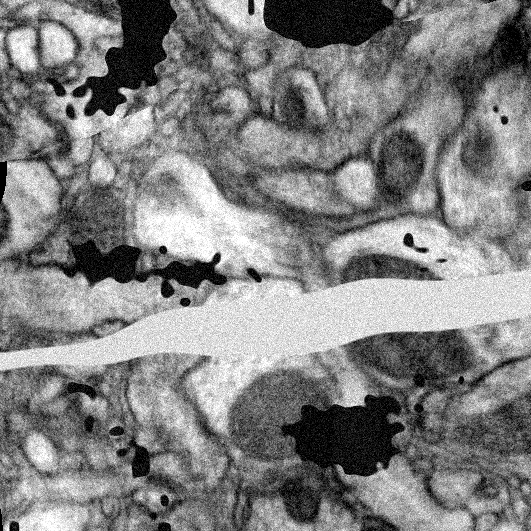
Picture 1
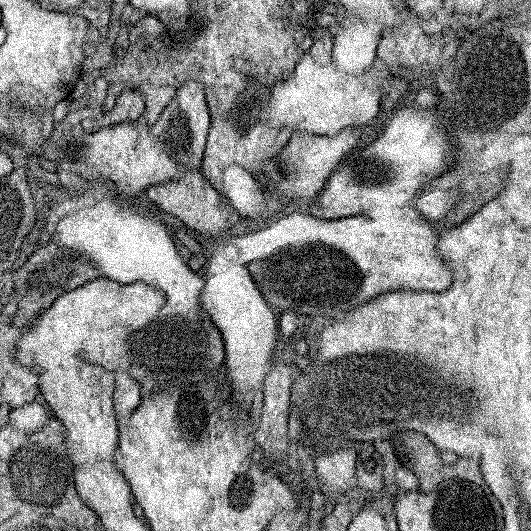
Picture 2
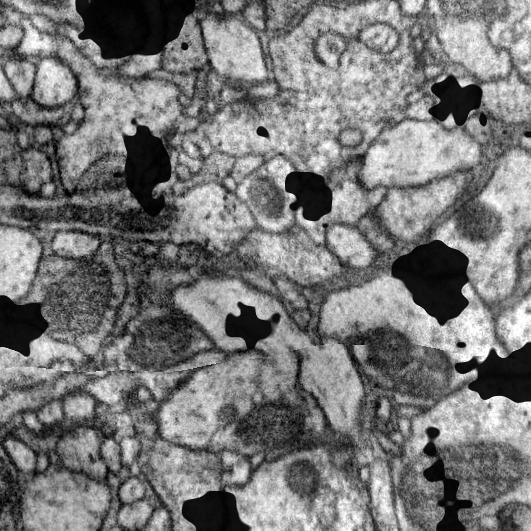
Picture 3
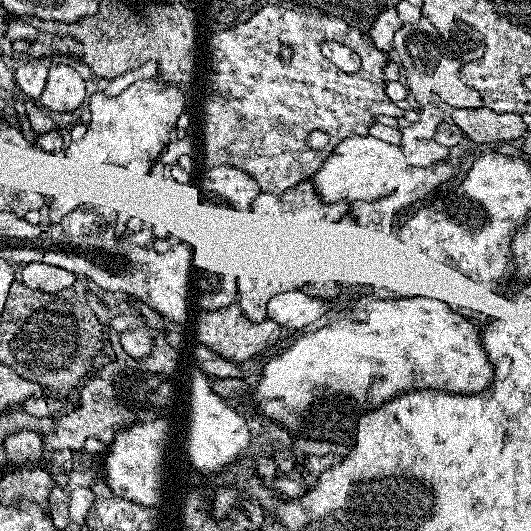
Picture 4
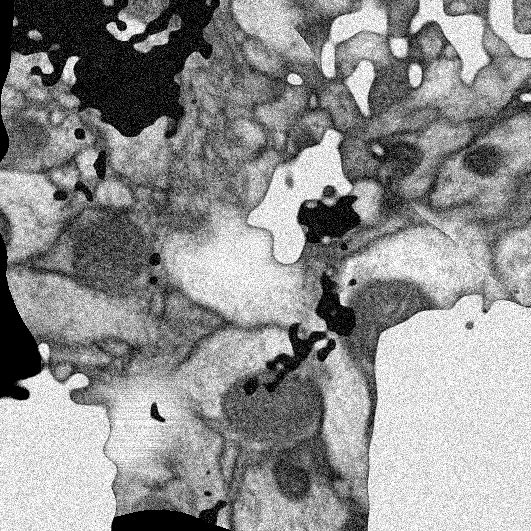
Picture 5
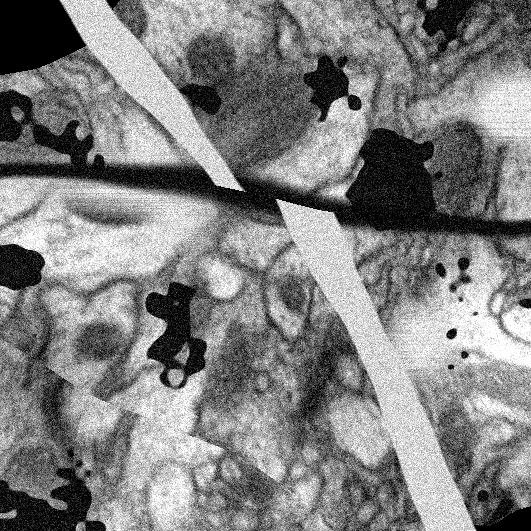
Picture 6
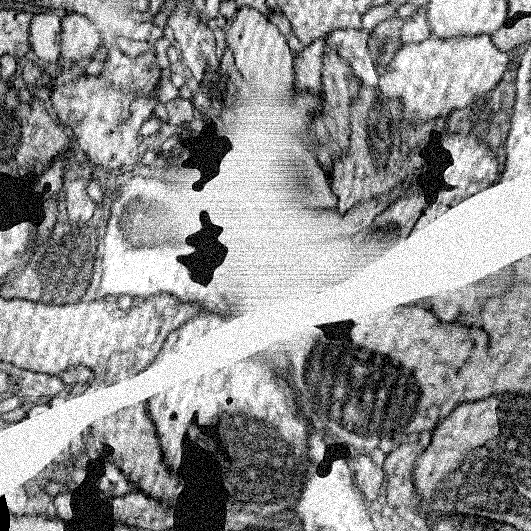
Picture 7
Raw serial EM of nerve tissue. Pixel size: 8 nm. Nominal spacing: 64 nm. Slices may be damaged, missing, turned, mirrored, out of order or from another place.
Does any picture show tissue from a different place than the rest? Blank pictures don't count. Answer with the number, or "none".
none

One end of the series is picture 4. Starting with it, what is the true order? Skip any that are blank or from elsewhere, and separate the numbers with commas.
4, 3, 2, 6, 5, 1, 7

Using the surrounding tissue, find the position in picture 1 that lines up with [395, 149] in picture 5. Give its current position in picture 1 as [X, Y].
[399, 142]

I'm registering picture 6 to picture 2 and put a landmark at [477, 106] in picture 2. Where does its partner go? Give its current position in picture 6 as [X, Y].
[32, 482]

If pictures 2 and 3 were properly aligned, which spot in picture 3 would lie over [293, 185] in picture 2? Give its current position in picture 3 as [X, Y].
[393, 235]

